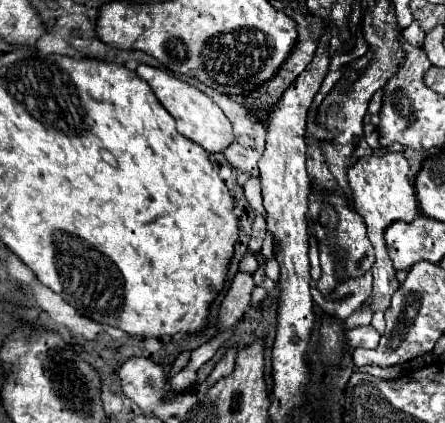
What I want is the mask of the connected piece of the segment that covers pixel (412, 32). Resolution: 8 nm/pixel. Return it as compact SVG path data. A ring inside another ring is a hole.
M411 23L407 29L403 29L403 37L409 41L409 43L415 43L415 45L423 45L423 39L425 39L425 31L419 27L419 23Z

